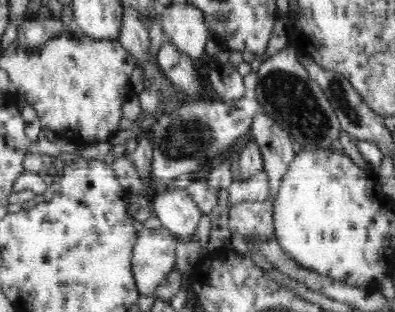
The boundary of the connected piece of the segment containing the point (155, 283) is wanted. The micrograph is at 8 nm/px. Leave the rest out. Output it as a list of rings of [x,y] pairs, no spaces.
[[[143,228],[137,237],[137,242],[131,253],[132,273],[139,293],[153,296],[164,276],[176,265],[175,238],[165,228],[150,230]]]

